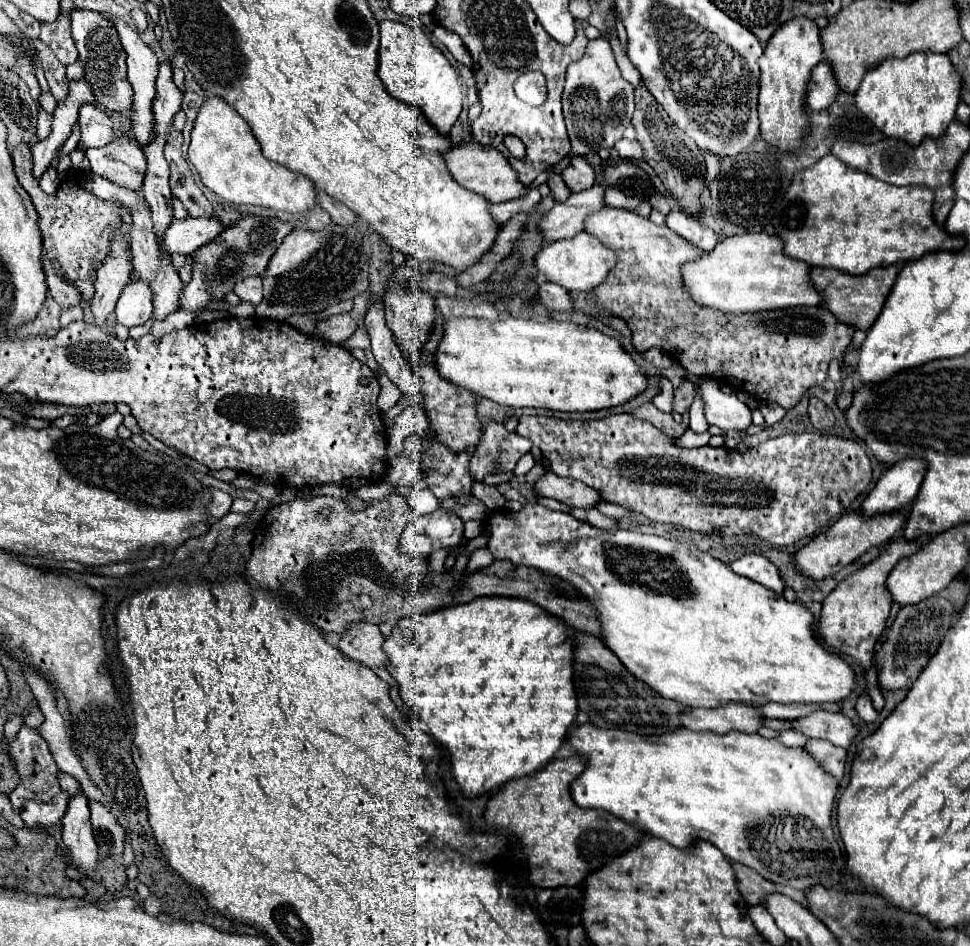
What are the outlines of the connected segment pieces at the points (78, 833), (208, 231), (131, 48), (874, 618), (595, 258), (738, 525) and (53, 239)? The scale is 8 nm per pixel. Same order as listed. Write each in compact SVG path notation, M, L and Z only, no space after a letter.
M83 792L69 798L67 812L61 820L63 824L63 844L69 850L73 864L83 870L97 868L97 844L93 838L93 828L89 822L89 804Z
M185 218L185 220L173 220L171 226L165 232L163 248L171 254L193 254L199 246L209 244L215 240L225 226L219 222L219 218Z
M103 12L103 16L107 20L113 22L117 34L119 34L119 40L127 52L127 68L129 68L129 82L133 84L133 112L131 112L131 120L133 120L133 132L137 136L137 142L139 146L145 146L147 140L149 140L149 130L151 130L151 124L153 124L153 114L151 114L151 104L153 104L153 98L155 98L155 78L157 78L157 68L159 68L159 60L155 56L155 52L139 38L139 34L127 26L127 22L123 22L121 18L113 16L113 14L107 14Z
M903 534L895 536L887 548L869 564L865 564L855 574L843 578L835 590L823 600L821 620L819 620L819 632L821 638L829 648L839 650L841 654L847 654L851 658L857 658L857 662L863 668L871 666L873 648L877 642L877 636L885 630L885 622L889 618L891 610L891 594L887 590L887 574L893 570L893 566L911 554L915 554L921 548L921 540L907 540Z
M581 232L571 240L557 240L551 244L545 244L541 252L535 256L535 266L539 272L547 276L547 280L561 284L563 288L571 292L589 292L595 286L599 286L607 274L615 268L617 254L603 246L599 238L591 236L589 232Z
M611 414L603 420L559 420L559 418L547 418L547 416L521 416L519 418L519 426L517 426L517 432L525 438L529 438L543 454L545 460L551 462L551 470L557 474L557 476L567 476L567 478L575 478L575 480L581 480L585 482L587 486L599 490L603 494L603 500L605 502L613 502L613 504L619 504L619 506L627 506L631 508L633 512L639 512L639 514L645 514L647 518L655 520L655 522L669 522L669 524L681 524L685 528L691 528L691 530L697 530L701 534L707 534L707 532L713 532L717 530L719 534L753 534L753 536L759 536L767 542L771 542L773 546L789 546L789 544L795 544L799 542L801 538L809 538L811 534L815 534L817 530L823 530L831 524L831 520L841 514L843 510L847 510L851 506L851 502L869 486L871 482L871 462L869 462L869 456L865 454L863 446L853 440L853 438L839 438L839 436L827 436L827 434L817 434L817 432L801 432L801 434L785 434L785 436L779 436L775 440L767 440L763 444L759 444L757 448L753 450L747 450L745 454L737 452L737 450L729 450L725 446L721 448L713 448L713 446L703 446L703 448L677 448L671 444L669 436L659 432L651 422L645 422L645 420L639 420L631 414Z
M19 144L11 150L13 156L13 164L15 164L15 172L17 178L21 182L21 186L27 190L27 194L31 196L37 212L39 212L39 228L43 232L43 246L45 246L45 258L53 264L55 274L63 276L63 280L67 280L69 284L73 284L83 300L91 300L95 294L95 278L97 278L97 266L101 266L103 258L109 254L109 246L111 240L119 234L127 236L127 240L131 240L131 210L121 206L119 202L107 202L101 200L97 196L93 196L89 190L85 190L81 186L83 174L69 174L69 178L65 178L55 196L45 194L39 188L39 180L33 178L31 168L33 168L33 160L31 160L31 148L29 144Z

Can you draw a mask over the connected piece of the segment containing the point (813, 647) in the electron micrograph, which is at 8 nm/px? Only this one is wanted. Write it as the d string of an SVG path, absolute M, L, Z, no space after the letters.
M527 504L519 512L495 512L487 520L487 528L491 528L491 538L489 538L489 550L495 558L509 558L515 564L525 564L539 568L543 572L551 572L559 578L565 578L571 582L577 590L581 590L589 602L599 610L601 622L603 622L603 642L613 654L635 674L635 678L647 682L655 692L663 694L663 698L677 700L689 708L701 706L701 708L715 708L723 706L729 702L743 702L751 706L763 706L767 702L781 702L781 704L791 704L791 702L841 702L845 700L855 688L855 672L845 662L839 654L829 652L815 636L813 636L813 614L799 602L787 602L781 594L775 594L773 590L751 582L749 578L737 576L733 570L729 570L727 564L721 560L713 558L709 552L701 552L699 548L691 544L683 544L677 540L667 540L655 534L643 534L643 532L631 532L631 530L601 530L591 524L575 520L571 514L555 512L549 510L541 504Z

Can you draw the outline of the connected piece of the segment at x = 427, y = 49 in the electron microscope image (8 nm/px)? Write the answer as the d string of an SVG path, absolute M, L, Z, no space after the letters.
M385 20L379 26L381 26L379 78L383 80L387 92L393 98L409 102L411 106L419 108L427 116L427 120L443 136L447 136L463 108L463 94L457 70L443 56L443 52L431 44L431 40L423 32L393 20Z

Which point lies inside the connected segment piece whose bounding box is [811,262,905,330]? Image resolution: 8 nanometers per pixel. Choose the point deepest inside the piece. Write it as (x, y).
(857, 300)

